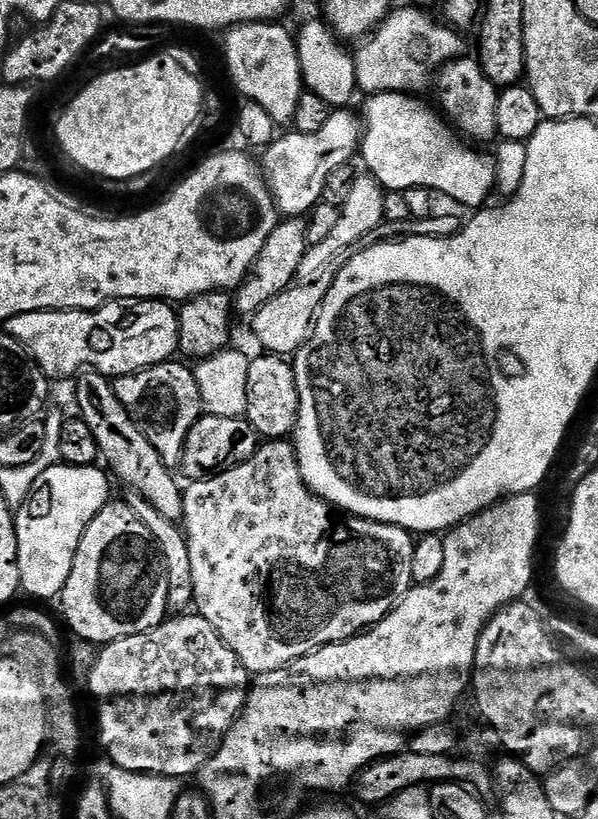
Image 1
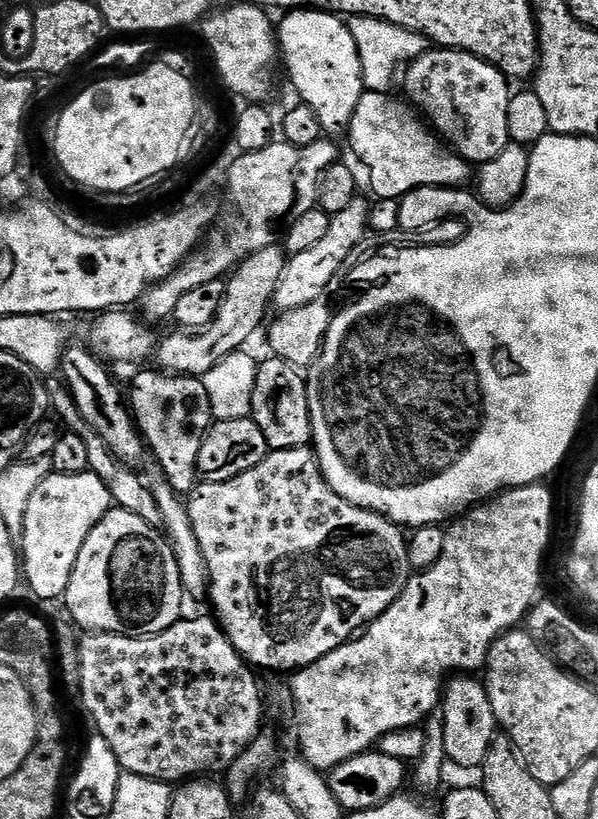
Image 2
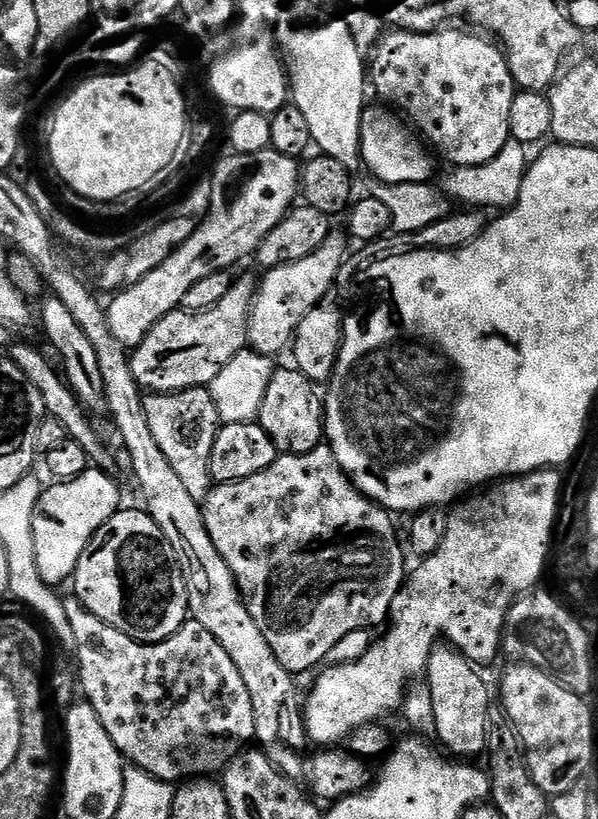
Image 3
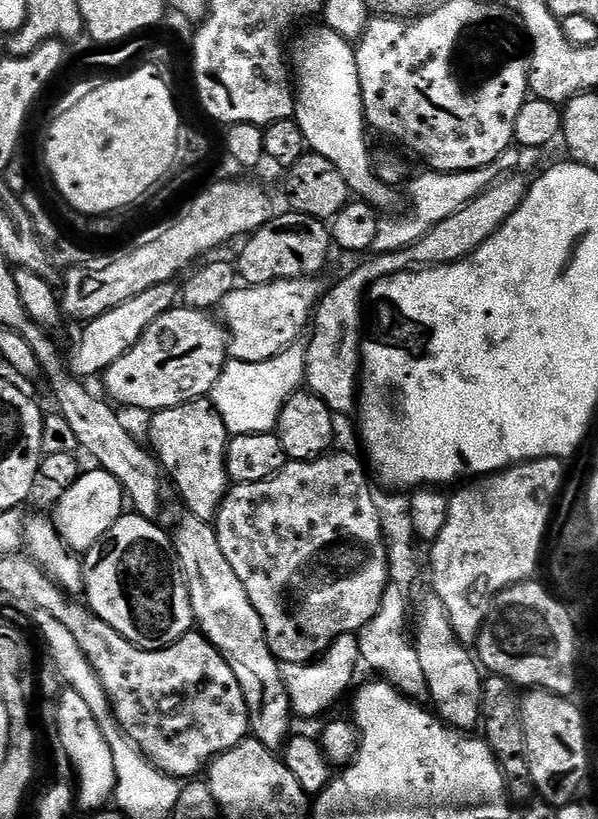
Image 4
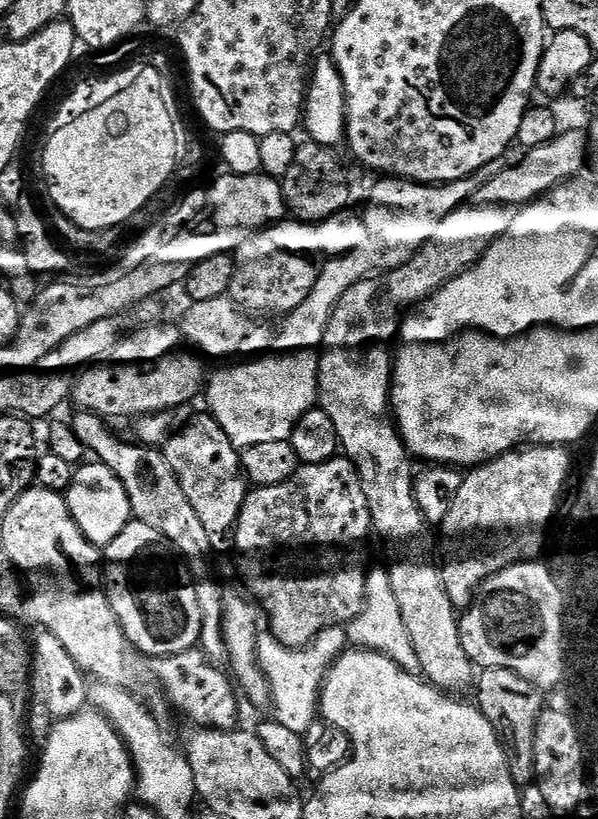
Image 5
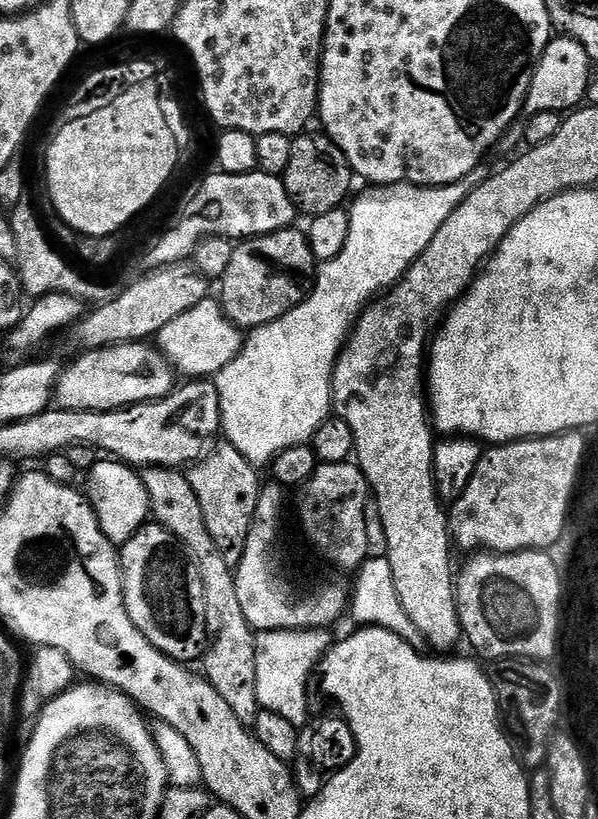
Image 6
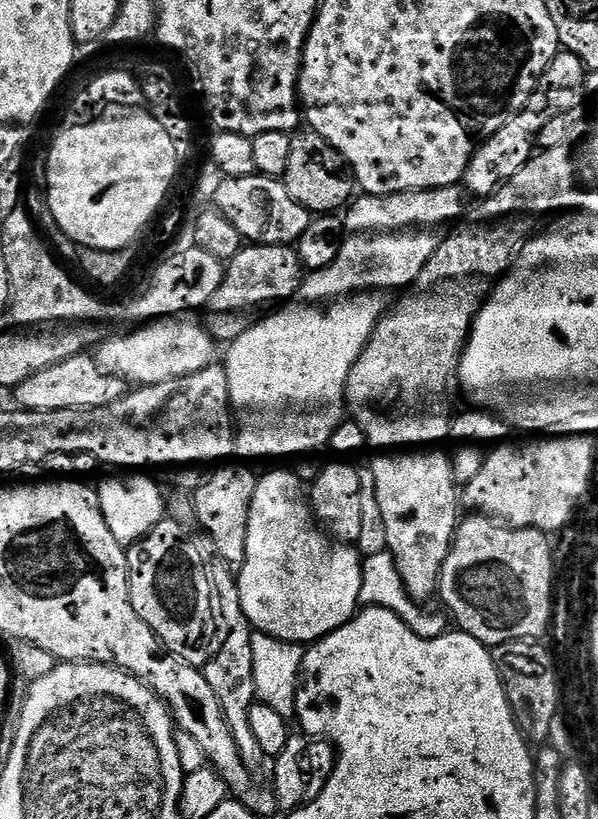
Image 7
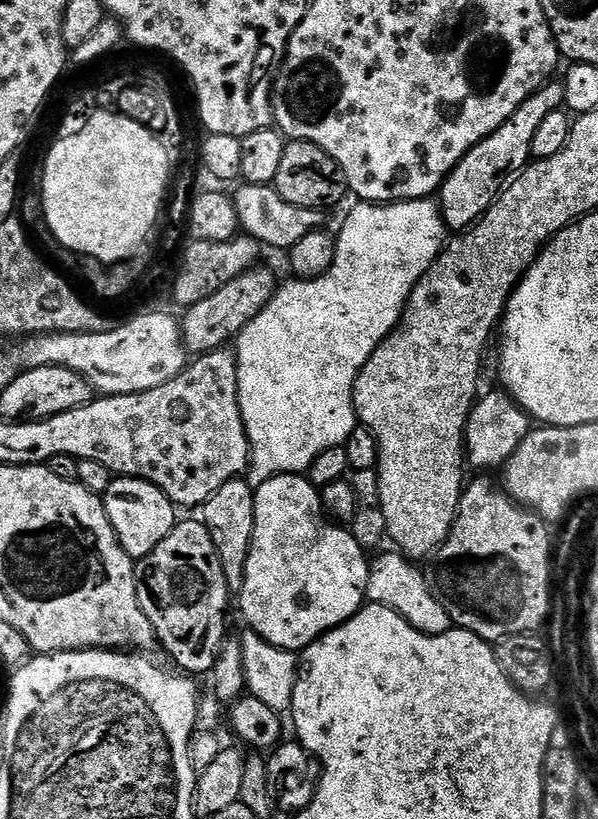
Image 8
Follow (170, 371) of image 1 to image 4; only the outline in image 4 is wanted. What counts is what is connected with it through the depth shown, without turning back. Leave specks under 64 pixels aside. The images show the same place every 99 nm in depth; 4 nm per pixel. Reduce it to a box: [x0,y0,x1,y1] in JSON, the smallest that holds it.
[148,399,230,521]

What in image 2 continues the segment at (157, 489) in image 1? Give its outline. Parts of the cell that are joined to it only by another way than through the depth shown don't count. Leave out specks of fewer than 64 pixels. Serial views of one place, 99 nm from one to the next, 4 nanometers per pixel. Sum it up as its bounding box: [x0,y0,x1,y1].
[59,344,146,465]

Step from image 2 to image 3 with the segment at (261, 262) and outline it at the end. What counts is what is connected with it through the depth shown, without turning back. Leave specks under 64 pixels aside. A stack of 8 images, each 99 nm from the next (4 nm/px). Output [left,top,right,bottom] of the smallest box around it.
[131,275,258,392]

